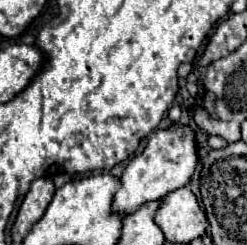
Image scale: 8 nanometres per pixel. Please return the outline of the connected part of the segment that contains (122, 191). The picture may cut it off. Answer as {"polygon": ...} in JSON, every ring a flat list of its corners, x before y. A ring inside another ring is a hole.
{"polygon":[[172,125,164,131,156,131,144,151,136,155,120,177,120,189,114,195,112,213,130,215,134,209,146,205,146,201,158,201,164,195,188,185,194,167,196,167,196,147,194,147,194,131,190,127]]}

